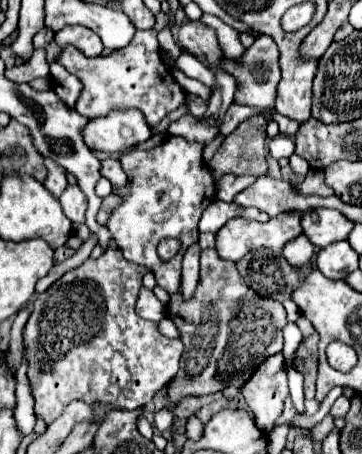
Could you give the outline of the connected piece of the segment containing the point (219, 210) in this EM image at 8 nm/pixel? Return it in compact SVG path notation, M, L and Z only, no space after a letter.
M216 200L212 206L208 206L204 212L202 212L202 218L200 218L200 232L218 232L230 218L234 216L244 216L244 218L252 218L252 220L258 220L258 222L266 222L270 216L256 210L256 208L244 208L244 206L238 206L234 208L234 204L226 204L226 202L220 202Z

